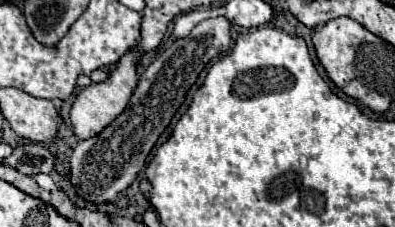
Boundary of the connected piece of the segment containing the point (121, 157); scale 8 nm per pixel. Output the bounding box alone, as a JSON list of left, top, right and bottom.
[71,17,231,203]

